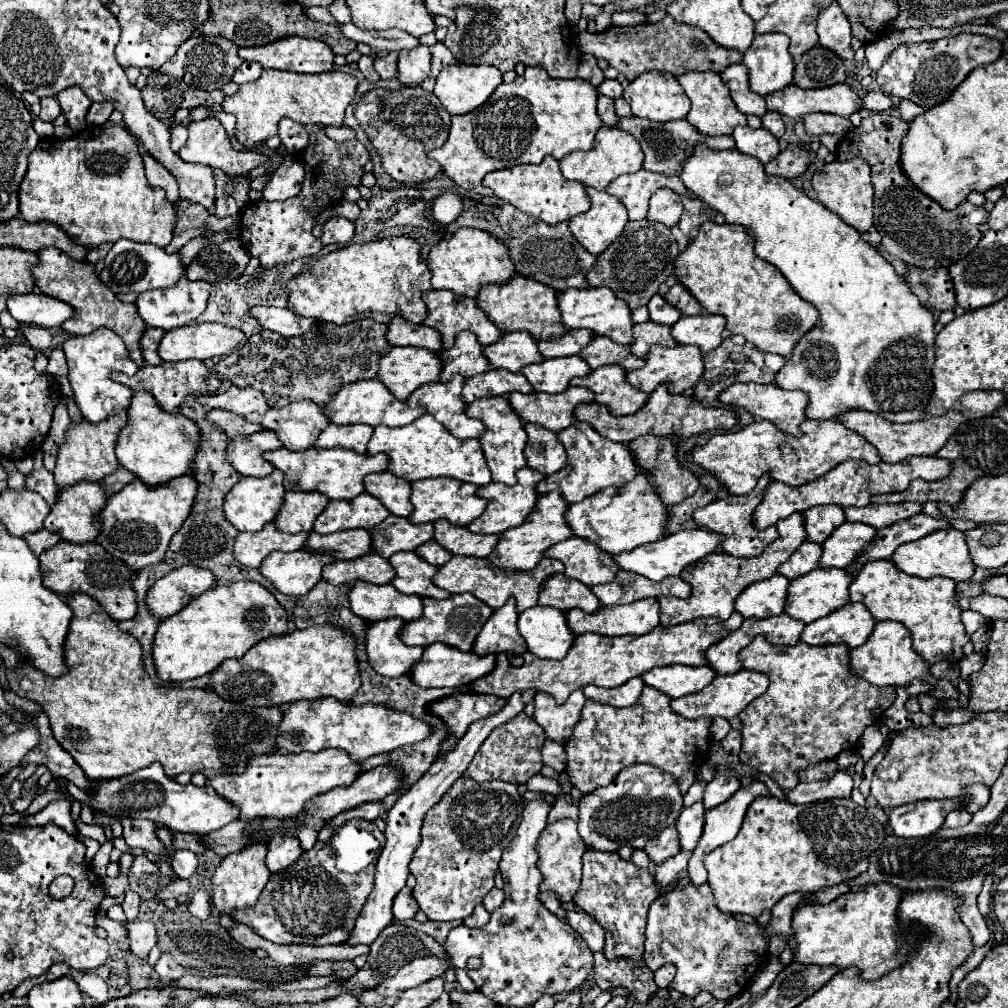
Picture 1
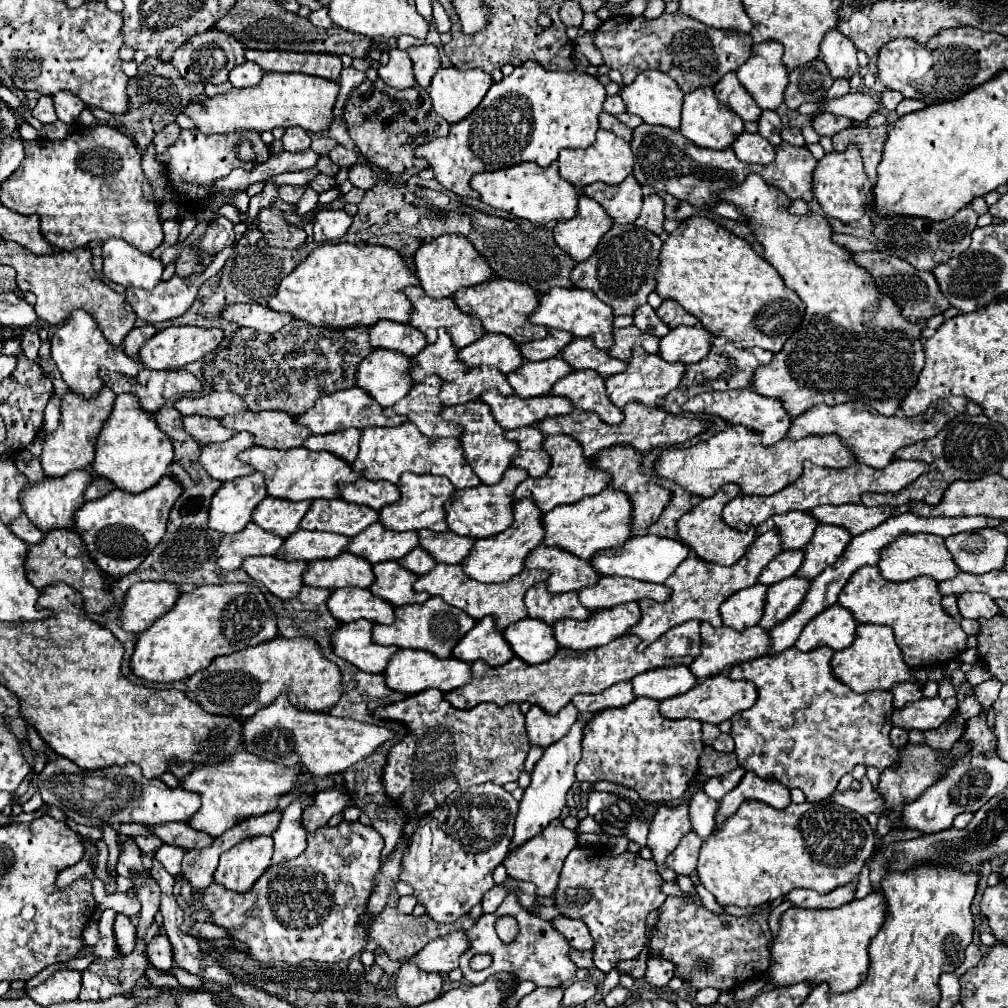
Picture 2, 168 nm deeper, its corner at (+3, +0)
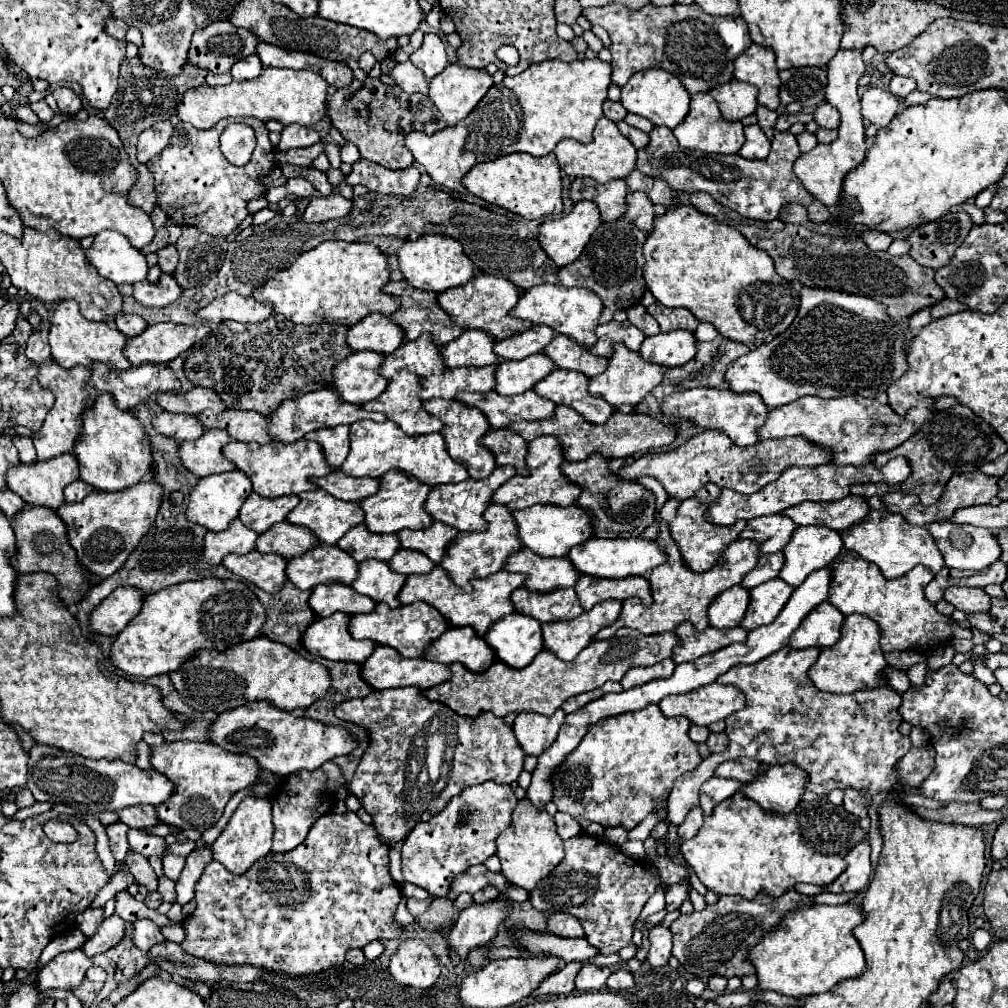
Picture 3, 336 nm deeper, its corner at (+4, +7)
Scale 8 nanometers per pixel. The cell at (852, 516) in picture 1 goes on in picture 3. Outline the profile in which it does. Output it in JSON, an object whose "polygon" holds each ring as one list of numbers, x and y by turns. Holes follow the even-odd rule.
{"polygon":[[849,495,849,497,845,497,841,501,833,501,833,503,799,503,795,507,785,509,783,515,791,517,791,521,799,527,801,525,821,525,821,527,829,527,829,529,835,529,835,531,845,531,845,529,857,525,870,511,864,497,863,499,864,501,857,501,857,497]]}

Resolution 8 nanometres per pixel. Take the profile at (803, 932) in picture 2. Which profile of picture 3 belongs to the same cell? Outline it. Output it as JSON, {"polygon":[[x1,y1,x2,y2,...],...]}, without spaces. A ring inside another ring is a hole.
{"polygon":[[851,903,837,907,813,905,787,913,781,925,761,939,747,957,755,967,759,987,801,999,829,991,843,979,859,977,865,971,865,957,853,937,853,927,861,921,861,907]]}

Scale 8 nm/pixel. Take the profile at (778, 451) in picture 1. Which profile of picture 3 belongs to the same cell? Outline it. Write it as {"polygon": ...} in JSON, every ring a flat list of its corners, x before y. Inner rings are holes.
{"polygon":[[703,431,691,437,685,445,669,453,647,453,635,463,625,465,617,471,617,477,623,481,639,481,641,477,655,477,667,491,669,499,689,499,705,483,715,483,719,487,735,489,737,493,751,495,763,489,767,483,773,483,787,467,817,467,827,463,831,457,827,449,811,445,803,437,785,437,785,439,767,439,757,441,751,447,737,447,719,431]]}

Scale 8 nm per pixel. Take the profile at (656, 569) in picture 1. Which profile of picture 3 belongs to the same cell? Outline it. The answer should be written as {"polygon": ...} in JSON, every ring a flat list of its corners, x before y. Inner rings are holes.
{"polygon":[[591,537,589,541,571,547,567,553,567,559,573,563,573,567,581,575,599,577,599,579,623,579,623,577,643,575,643,573,655,569,667,557,665,557,665,553,661,553,661,549,655,541,647,541,643,537,631,537,631,539,597,539,597,537]]}

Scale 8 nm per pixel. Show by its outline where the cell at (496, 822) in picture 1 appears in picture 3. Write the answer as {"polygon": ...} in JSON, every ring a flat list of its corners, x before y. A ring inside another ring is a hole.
{"polygon":[[487,781,483,785,467,787,461,795,453,797,449,805,435,817,425,823,415,825,415,829,403,841,403,879,423,887,429,895,445,897,451,879,471,865,485,863,495,853,497,835,509,825,511,807,517,803,517,797,509,785,495,785],[461,801,477,801,475,811,463,811],[503,803,509,803,509,809,503,809]]}

